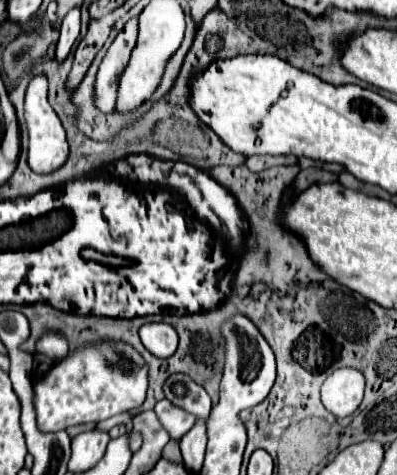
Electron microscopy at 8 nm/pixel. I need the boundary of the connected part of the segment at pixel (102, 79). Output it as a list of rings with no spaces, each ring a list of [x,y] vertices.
[[[137,17],[131,19],[125,29],[115,37],[111,47],[107,49],[95,79],[95,107],[101,113],[113,113],[115,109],[115,91],[119,83],[119,75],[127,67],[129,55],[137,41]]]

